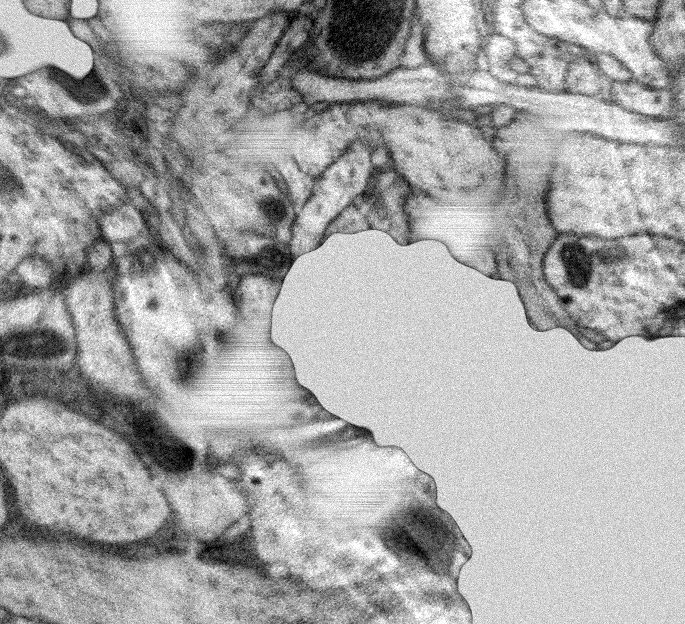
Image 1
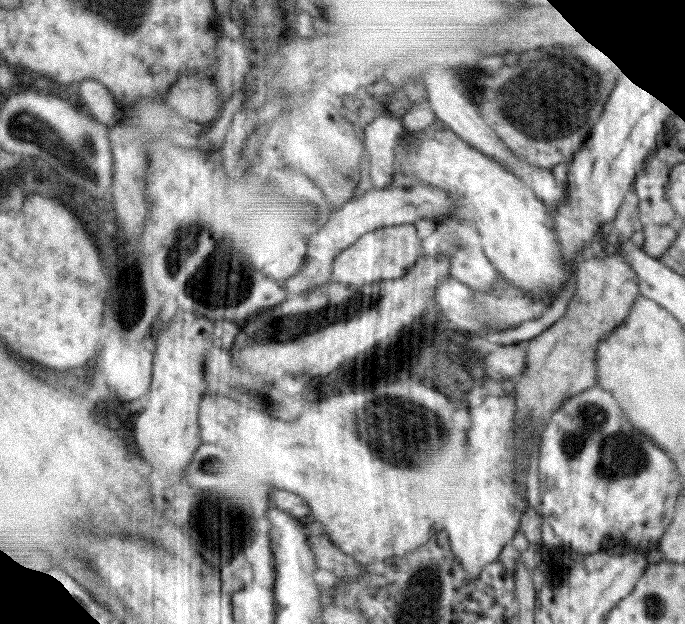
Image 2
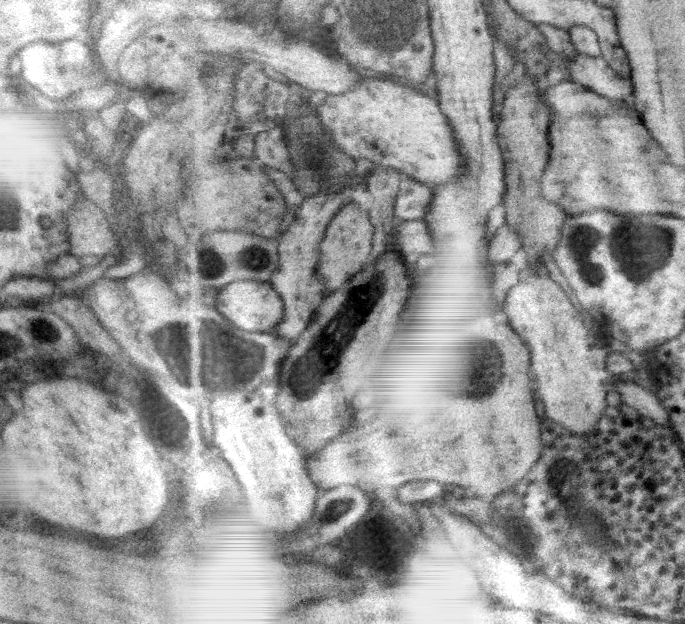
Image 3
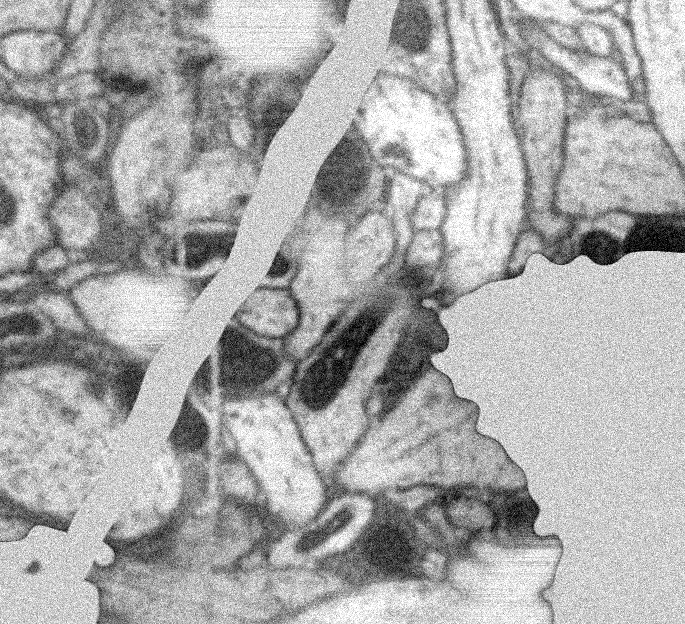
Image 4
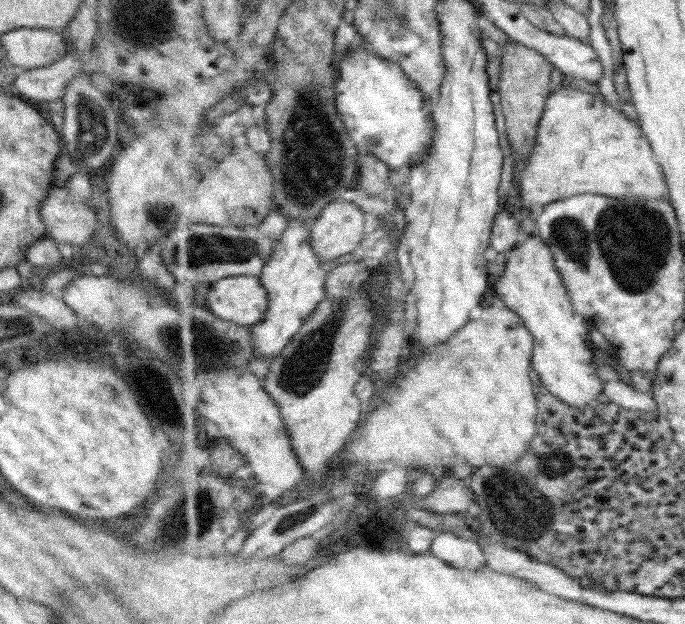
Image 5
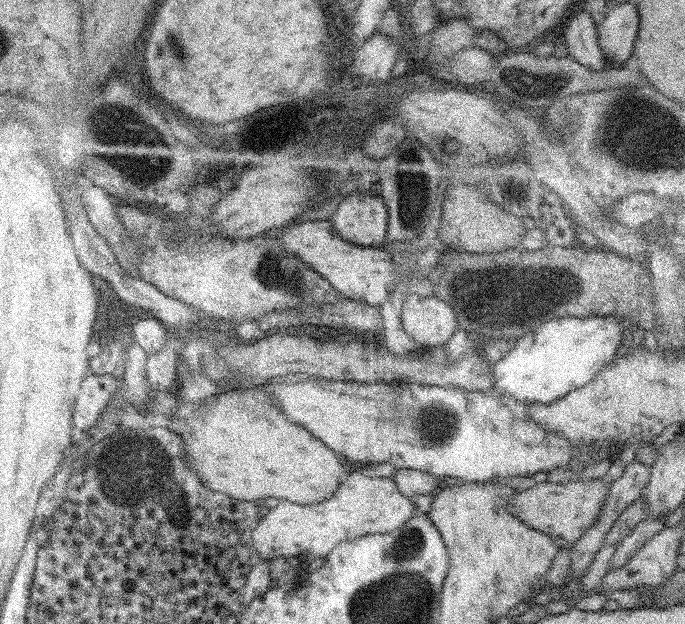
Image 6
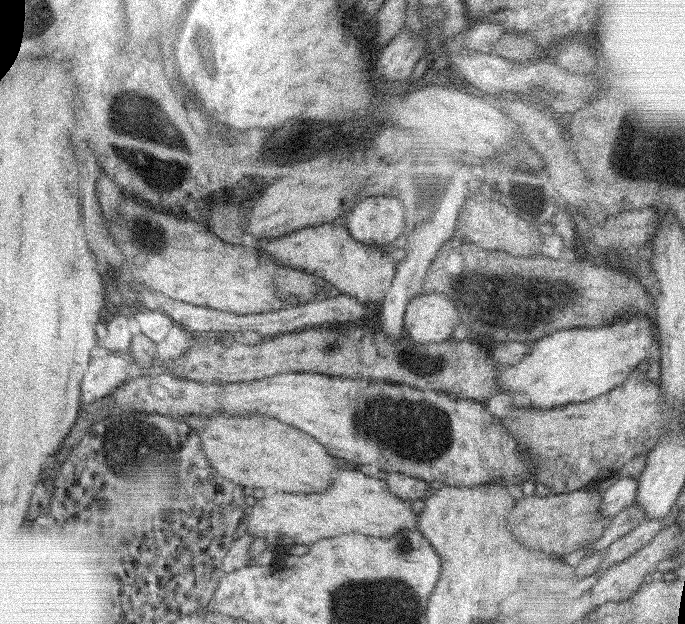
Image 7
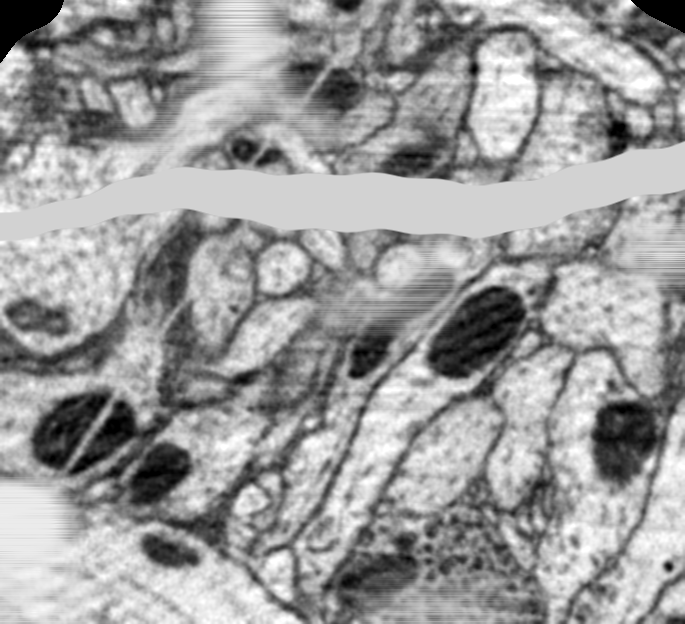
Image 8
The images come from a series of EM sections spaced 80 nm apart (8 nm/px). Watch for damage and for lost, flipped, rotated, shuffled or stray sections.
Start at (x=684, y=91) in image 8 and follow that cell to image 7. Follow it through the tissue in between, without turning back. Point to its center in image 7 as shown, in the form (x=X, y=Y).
(x=642, y=535)

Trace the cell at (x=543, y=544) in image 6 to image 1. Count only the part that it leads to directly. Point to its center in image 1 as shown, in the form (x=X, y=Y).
(x=618, y=192)

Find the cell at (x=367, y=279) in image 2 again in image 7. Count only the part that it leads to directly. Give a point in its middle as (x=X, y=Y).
(x=428, y=319)

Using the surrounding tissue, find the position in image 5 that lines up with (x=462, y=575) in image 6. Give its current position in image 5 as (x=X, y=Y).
(x=594, y=173)

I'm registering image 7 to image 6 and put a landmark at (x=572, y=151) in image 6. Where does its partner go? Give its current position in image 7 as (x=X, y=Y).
(x=591, y=162)

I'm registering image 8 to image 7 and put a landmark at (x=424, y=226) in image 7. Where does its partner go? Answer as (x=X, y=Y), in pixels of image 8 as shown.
(x=314, y=237)

